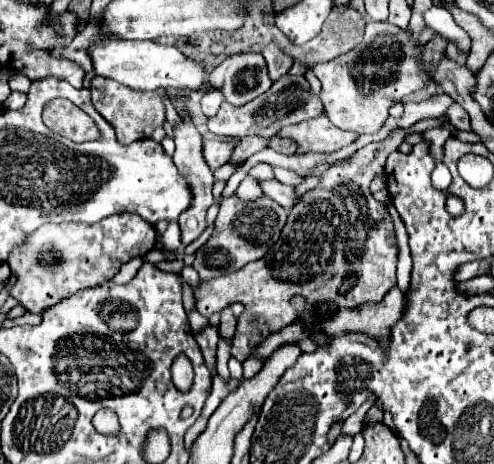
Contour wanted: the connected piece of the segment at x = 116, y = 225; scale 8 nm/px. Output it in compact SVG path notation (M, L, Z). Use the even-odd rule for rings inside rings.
M115 214L105 218L103 222L97 222L93 226L87 224L43 224L37 232L27 236L27 242L19 248L15 248L9 254L9 266L11 272L17 274L17 284L11 290L11 296L17 298L29 312L43 312L45 308L53 306L55 302L69 298L71 294L89 288L89 286L97 286L103 284L107 280L111 280L121 264L129 262L133 256L145 256L149 250L155 248L157 242L157 230L155 226L151 226L149 222L145 222L143 218L137 218L137 214Z

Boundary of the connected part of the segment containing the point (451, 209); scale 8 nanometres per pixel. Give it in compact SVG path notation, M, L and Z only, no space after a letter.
M449 194L446 201L446 210L454 217L460 216L464 212L464 203L460 198Z

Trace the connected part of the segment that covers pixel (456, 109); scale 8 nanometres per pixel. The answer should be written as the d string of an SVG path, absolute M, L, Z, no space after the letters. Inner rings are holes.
M454 102L449 106L449 110L447 110L447 114L449 114L449 120L451 120L451 124L455 126L455 128L459 128L459 130L469 130L469 115L459 104Z

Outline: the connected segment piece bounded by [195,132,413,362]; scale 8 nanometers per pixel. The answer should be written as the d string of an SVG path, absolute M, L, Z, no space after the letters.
M397 132L385 138L383 142L367 144L365 148L353 154L349 164L329 168L321 176L321 186L307 192L303 200L289 212L287 224L279 240L261 260L245 264L235 274L225 274L201 282L201 286L195 290L195 304L205 318L215 312L221 312L227 304L233 302L241 302L245 306L241 314L241 324L237 326L237 338L231 356L241 362L247 360L251 348L259 344L263 336L295 322L297 312L289 306L289 300L295 294L305 296L311 308L317 310L319 304L327 300L335 302L339 308L355 308L365 302L379 302L387 294L387 290L395 286L395 282L403 294L409 290L413 262L409 256L405 224L391 202L387 206L379 204L369 192L371 180L379 172L383 172L387 156L399 148L403 138L405 132Z

